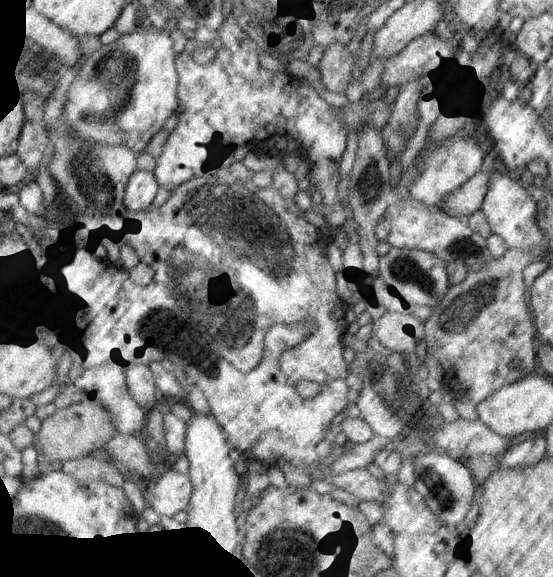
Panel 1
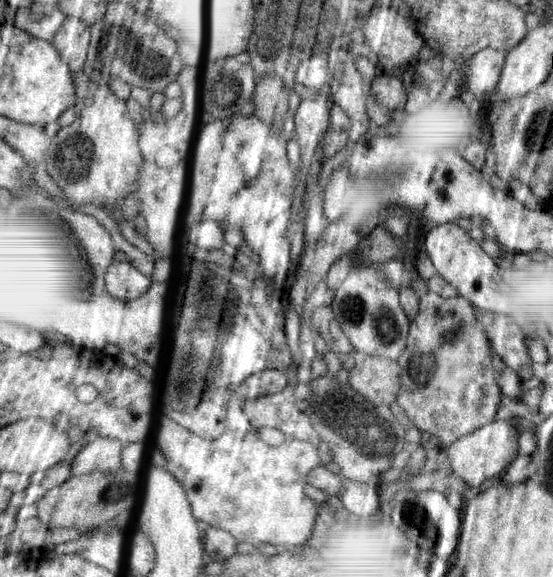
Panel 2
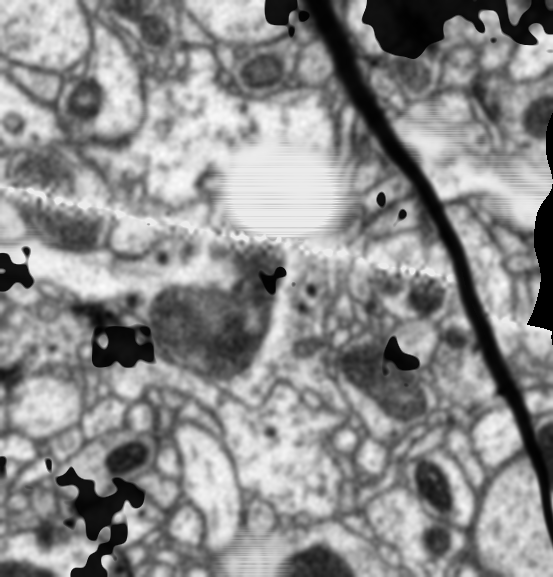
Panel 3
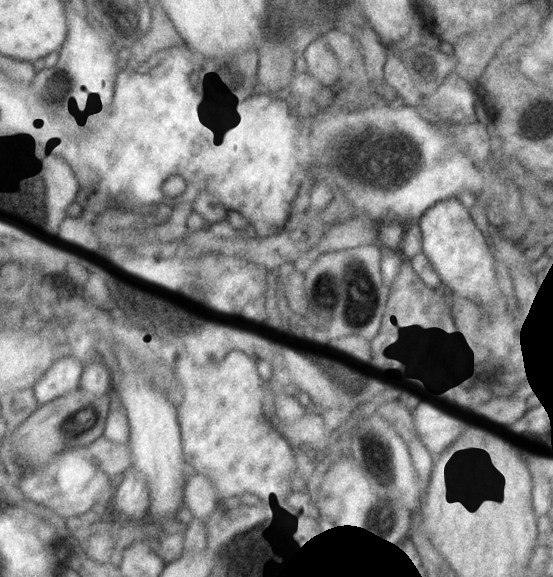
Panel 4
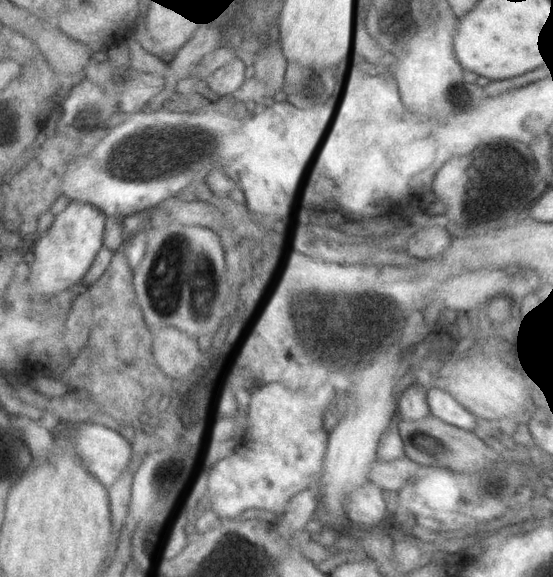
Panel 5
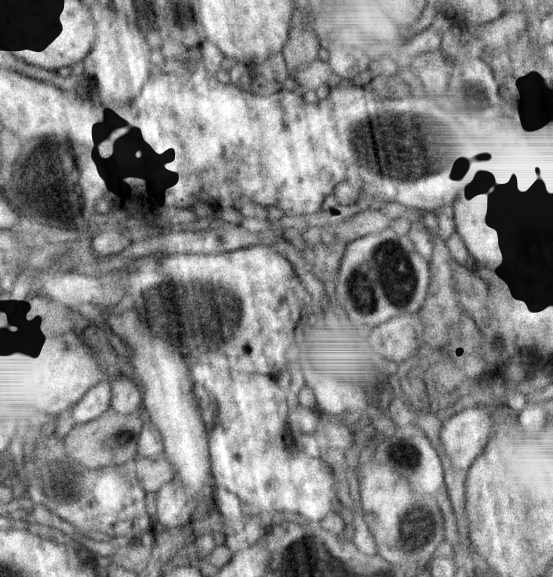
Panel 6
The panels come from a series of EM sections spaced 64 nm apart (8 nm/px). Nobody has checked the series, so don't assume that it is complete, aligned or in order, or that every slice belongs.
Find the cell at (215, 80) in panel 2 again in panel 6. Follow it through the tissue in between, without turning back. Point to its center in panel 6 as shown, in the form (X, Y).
(269, 78)

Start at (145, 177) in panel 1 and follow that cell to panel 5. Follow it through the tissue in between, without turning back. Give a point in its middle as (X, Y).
(427, 244)

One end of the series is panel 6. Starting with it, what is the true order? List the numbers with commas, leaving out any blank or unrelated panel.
6, 5, 4, 3, 2, 1

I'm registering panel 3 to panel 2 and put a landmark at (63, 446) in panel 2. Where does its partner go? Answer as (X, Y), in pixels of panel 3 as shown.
(68, 411)

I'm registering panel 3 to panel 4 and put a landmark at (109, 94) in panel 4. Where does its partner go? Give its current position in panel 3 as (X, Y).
(139, 98)

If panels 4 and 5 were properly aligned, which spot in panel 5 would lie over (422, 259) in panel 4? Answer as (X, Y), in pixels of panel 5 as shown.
(101, 256)

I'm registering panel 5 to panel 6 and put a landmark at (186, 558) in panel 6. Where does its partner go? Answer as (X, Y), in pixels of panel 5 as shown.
(351, 553)

